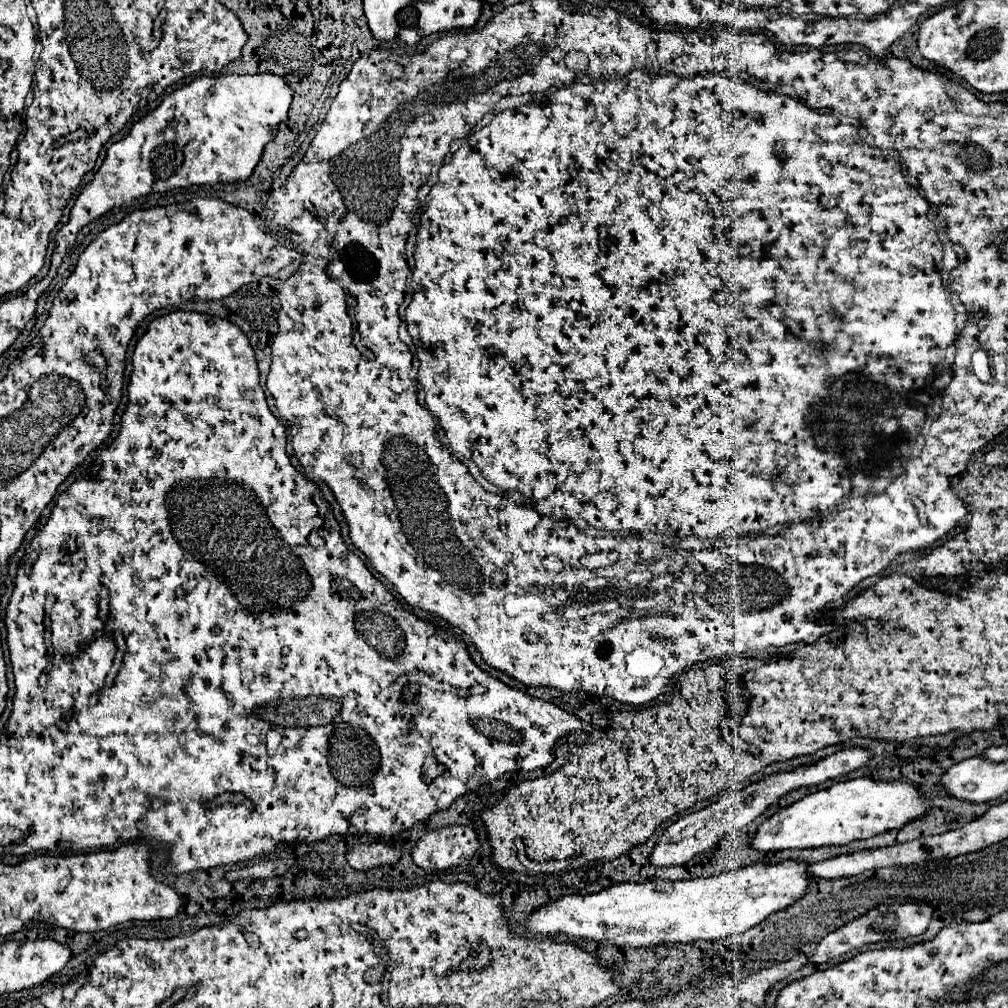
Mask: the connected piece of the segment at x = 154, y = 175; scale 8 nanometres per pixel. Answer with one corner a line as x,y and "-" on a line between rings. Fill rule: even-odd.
272,72
200,76
174,90
154,112
140,118
120,142
108,148
92,182
76,198
70,220
62,226
60,234
74,244
82,226
114,206
152,192
250,178
264,146
274,140
278,124
288,118
290,102
292,88
282,76

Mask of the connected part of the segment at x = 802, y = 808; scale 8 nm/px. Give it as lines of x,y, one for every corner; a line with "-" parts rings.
854,778
836,782
826,790
806,794
788,808
780,808
764,820
756,834
750,836
750,846
758,852
776,852
788,848
820,848
850,844
860,838
870,838
886,830
902,828
914,818
928,812
928,804
920,800
918,790
908,780
870,780

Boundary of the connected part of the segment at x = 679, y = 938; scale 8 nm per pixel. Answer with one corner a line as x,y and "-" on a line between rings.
786,860
780,864
750,864
710,878
614,884
596,894
572,894
548,902
528,916
526,926
530,934
566,934
616,948
718,940
742,934
760,924
766,916
798,900
810,878
806,868
802,862

